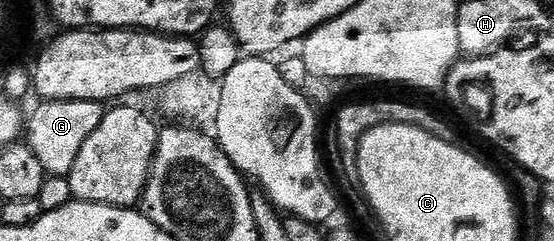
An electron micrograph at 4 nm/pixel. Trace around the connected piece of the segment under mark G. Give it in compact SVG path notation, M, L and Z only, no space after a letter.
M49 101L36 107L29 113L25 125L25 141L30 145L33 155L45 167L48 177L68 177L73 171L73 163L77 163L77 155L81 155L81 147L85 147L85 139L97 131L105 109L98 101Z

